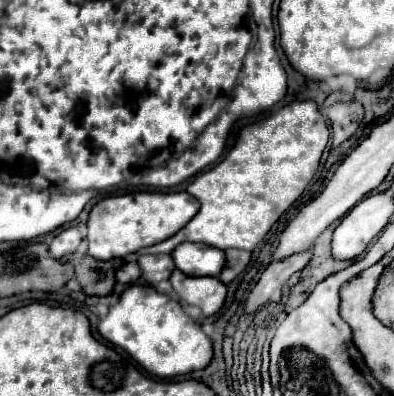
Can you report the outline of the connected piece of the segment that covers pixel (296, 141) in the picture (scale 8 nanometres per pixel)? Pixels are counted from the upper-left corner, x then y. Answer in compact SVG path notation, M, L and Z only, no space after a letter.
M292 101L252 125L244 125L226 157L208 173L204 171L196 175L186 187L186 191L200 201L200 211L192 221L188 221L188 225L174 237L128 255L126 261L136 261L142 253L172 253L176 245L186 241L210 243L218 249L234 247L251 252L280 215L304 193L318 169L328 137L328 127L314 101Z

